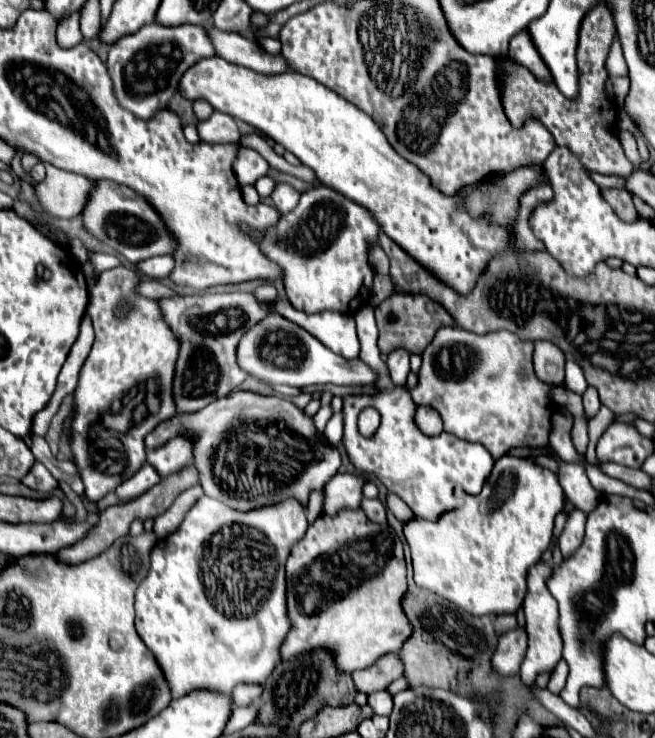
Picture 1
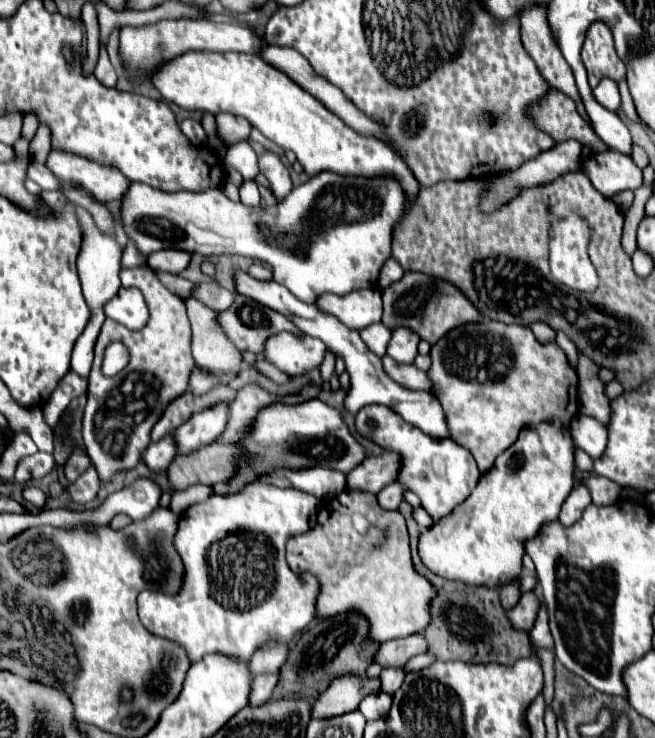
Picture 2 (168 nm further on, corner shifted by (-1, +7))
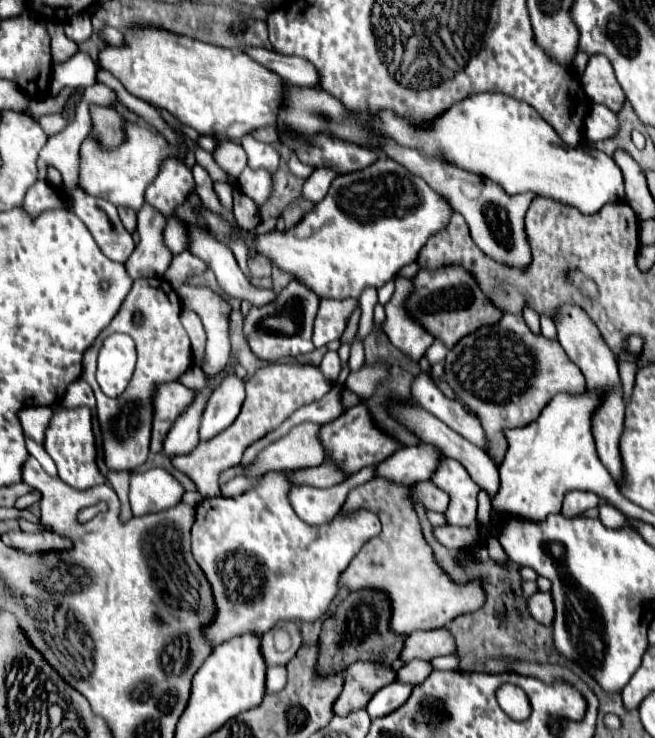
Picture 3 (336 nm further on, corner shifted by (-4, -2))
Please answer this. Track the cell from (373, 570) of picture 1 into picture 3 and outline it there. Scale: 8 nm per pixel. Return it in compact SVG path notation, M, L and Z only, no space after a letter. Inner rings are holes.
M372 479L364 485L358 485L348 493L342 511L354 513L360 509L368 509L378 515L382 533L364 543L360 553L340 575L338 589L370 589L384 593L392 611L390 629L406 637L416 631L446 627L454 617L482 607L482 589L478 589L478 585L456 585L446 577L446 573L442 573L442 569L438 569L432 549L422 537L414 505L408 499L408 487L400 487L384 479Z

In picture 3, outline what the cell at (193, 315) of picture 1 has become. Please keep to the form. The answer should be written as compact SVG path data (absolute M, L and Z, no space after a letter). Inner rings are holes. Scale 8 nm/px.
M290 281L290 285L278 293L278 301L274 305L252 307L244 319L244 337L258 359L278 361L282 357L298 357L314 351L312 343L312 327L318 311L318 295L298 281Z

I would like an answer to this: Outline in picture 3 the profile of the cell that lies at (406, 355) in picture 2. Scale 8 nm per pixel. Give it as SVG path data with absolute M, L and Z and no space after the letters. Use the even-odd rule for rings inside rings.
M402 277L396 279L396 293L392 301L386 305L384 333L400 353L404 353L410 361L418 363L424 357L424 351L432 345L434 337L430 337L430 333L426 333L418 323L406 317L402 303L410 295L410 289L412 289L410 279Z

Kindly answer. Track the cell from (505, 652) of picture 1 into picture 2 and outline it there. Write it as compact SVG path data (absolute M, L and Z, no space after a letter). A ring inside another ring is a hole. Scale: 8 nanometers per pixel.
M531 590L531 592L525 592L521 596L521 600L509 610L509 618L513 622L515 628L519 630L529 630L533 628L535 624L535 618L537 618L537 612L539 612L539 606L541 606L541 600L539 596Z

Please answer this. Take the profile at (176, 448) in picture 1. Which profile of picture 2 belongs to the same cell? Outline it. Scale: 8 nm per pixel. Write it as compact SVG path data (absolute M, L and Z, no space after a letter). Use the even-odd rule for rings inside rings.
M215 404L207 410L191 416L191 420L181 424L173 432L179 454L195 452L195 450L215 442L215 438L219 438L219 434L225 430L227 418L229 418L229 404Z

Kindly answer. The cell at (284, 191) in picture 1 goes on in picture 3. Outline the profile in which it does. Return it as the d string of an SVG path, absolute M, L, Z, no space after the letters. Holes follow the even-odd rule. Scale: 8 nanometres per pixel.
M244 135L242 137L242 143L240 143L248 155L248 165L252 169L266 169L270 175L276 173L278 165L280 165L280 157L276 153L274 147L266 145L266 143L258 143L258 141L252 141L250 135Z

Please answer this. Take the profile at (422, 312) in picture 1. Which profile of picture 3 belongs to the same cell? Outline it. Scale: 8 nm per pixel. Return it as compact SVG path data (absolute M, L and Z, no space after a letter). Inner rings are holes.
M460 265L442 267L440 271L420 269L412 279L412 285L414 289L404 303L408 315L418 321L434 339L442 341L448 349L452 349L464 335L472 333L474 329L480 329L484 325L496 325L496 321L500 321L502 317L502 311L486 301L474 277Z

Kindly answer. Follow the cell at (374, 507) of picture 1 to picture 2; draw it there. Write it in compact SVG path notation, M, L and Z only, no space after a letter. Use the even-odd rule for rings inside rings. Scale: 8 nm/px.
M393 482L389 484L387 488L383 488L379 494L377 494L377 500L379 504L385 508L385 510L397 510L399 504L403 502L403 494L407 492L405 484L399 484L399 482Z

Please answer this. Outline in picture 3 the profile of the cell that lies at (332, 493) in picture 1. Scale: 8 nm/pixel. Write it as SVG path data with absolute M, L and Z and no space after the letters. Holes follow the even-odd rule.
M426 443L398 449L394 455L376 465L376 477L406 487L418 481L428 481L440 455L442 453L438 449L432 449L432 445Z

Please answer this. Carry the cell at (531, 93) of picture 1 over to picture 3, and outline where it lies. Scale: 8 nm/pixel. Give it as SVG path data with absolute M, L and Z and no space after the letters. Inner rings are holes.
M600 53L588 59L586 71L580 77L580 84L588 97L610 107L612 111L620 111L626 101L626 95L616 79L614 67Z

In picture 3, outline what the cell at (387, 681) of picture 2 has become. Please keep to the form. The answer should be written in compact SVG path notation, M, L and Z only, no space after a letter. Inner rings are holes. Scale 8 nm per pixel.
M410 661L402 669L398 669L396 681L398 683L406 683L406 685L418 685L430 673L432 673L432 665L430 663L426 663L426 661Z

